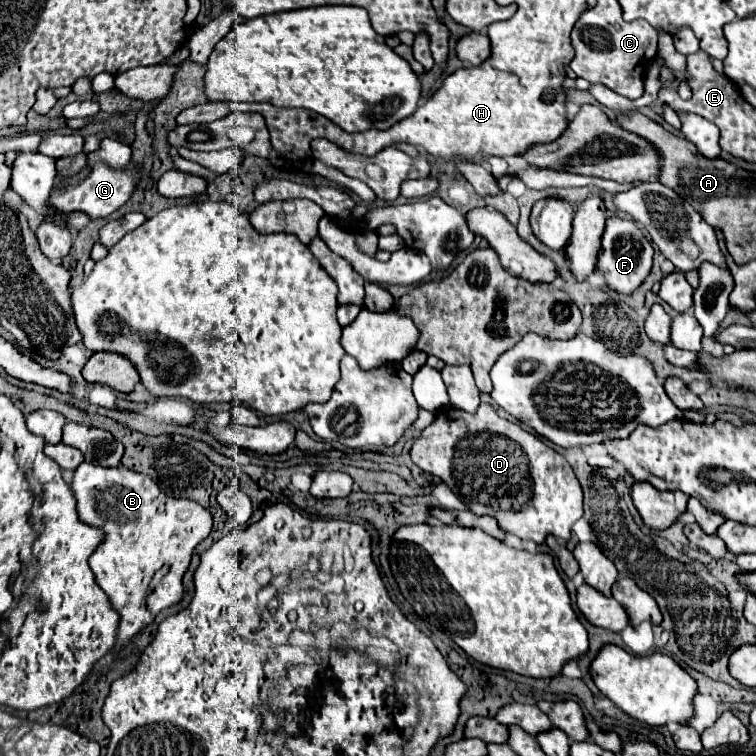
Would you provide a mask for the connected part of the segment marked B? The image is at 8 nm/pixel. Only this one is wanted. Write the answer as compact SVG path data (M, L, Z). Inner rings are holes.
M83 462L73 472L71 490L77 500L79 520L105 534L89 558L89 568L95 574L97 586L107 594L113 610L119 614L117 640L109 652L109 656L117 656L135 634L153 624L161 610L183 598L181 580L195 546L211 532L211 514L193 500L163 494L149 476L125 466L105 468ZM163 566L169 566L169 570L161 584L151 590L151 580Z

